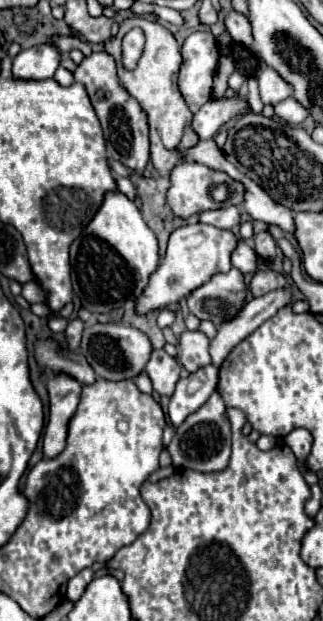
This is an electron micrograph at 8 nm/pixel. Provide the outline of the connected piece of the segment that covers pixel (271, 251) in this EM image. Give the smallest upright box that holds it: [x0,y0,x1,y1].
[254,230,276,258]

